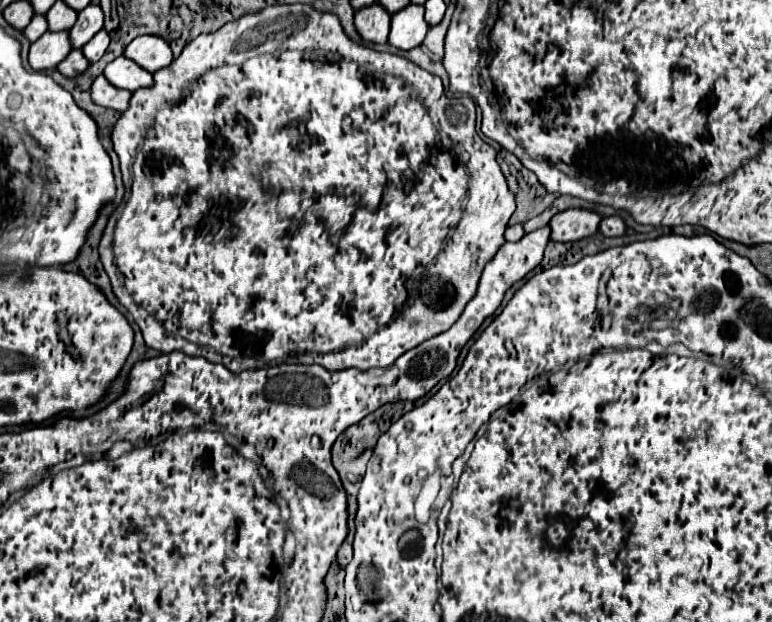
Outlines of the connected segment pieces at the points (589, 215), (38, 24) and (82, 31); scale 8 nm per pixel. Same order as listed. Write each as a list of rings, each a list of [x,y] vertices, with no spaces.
[[[565,209],[557,213],[551,221],[551,239],[553,241],[579,241],[591,237],[599,231],[601,215],[589,209]]]
[[[35,15],[35,17],[31,19],[31,23],[23,29],[25,37],[27,37],[31,43],[37,41],[45,31],[47,31],[47,23],[45,23],[45,17],[43,17],[43,15]]]
[[[89,3],[89,7],[85,7],[77,15],[77,23],[71,27],[73,49],[81,49],[101,27],[103,27],[103,11],[99,5]]]

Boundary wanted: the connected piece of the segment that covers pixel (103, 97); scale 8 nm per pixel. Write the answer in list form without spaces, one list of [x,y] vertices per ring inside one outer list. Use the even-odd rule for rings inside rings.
[[[99,75],[99,77],[93,81],[91,97],[93,97],[93,101],[95,101],[97,105],[101,105],[101,107],[109,107],[109,109],[115,109],[115,111],[125,111],[125,109],[129,107],[131,93],[125,91],[125,89],[113,87],[103,75]]]

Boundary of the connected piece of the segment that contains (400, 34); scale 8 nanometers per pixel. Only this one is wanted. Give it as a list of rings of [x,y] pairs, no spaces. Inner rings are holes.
[[[407,5],[405,9],[391,15],[391,33],[389,33],[389,45],[397,49],[413,49],[421,45],[429,31],[429,25],[423,19],[423,7],[421,5]]]

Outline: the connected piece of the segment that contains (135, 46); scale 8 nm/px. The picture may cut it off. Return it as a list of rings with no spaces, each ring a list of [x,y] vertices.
[[[141,35],[133,39],[125,49],[125,57],[133,59],[151,73],[167,67],[173,61],[169,43],[165,43],[165,39],[159,35]]]

